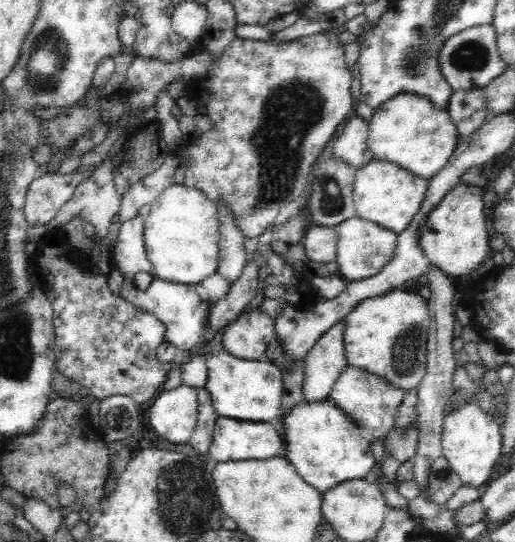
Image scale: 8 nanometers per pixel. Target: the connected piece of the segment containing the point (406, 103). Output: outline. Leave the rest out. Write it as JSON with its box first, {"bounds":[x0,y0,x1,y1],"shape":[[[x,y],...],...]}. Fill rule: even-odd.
{"bounds":[366,91,458,179],"shape":[[[403,91],[374,109],[372,117],[368,122],[366,144],[374,159],[395,163],[413,176],[430,179],[437,175],[449,162],[458,144],[450,115],[445,108],[435,106],[429,97]]]}

